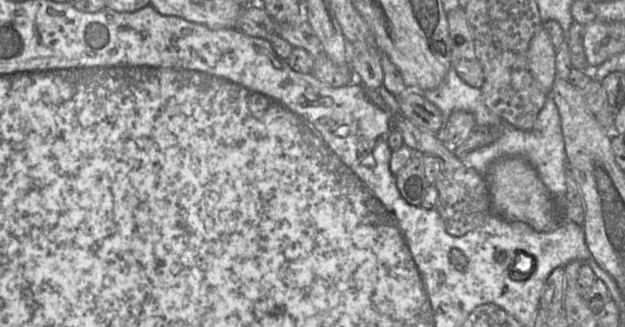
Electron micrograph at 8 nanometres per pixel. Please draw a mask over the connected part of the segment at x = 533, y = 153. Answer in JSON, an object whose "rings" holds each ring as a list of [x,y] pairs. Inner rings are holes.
{"rings":[[[548,94],[531,130],[504,130],[502,136],[495,142],[478,148],[459,159],[485,176],[496,160],[507,156],[524,158],[538,172],[544,185],[555,198],[562,199],[565,197],[567,192],[565,172],[568,166],[568,158],[565,150],[561,118],[550,94]]]}

